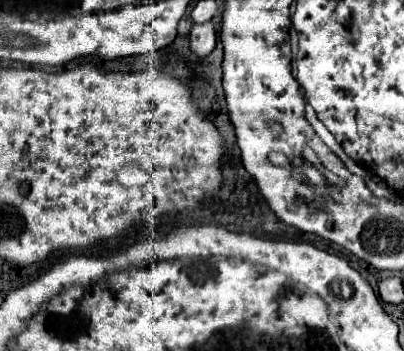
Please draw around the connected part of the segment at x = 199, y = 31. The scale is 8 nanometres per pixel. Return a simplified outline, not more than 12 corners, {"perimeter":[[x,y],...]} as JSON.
{"perimeter":[[194,25],[190,49],[206,57],[216,47],[214,25]]}

